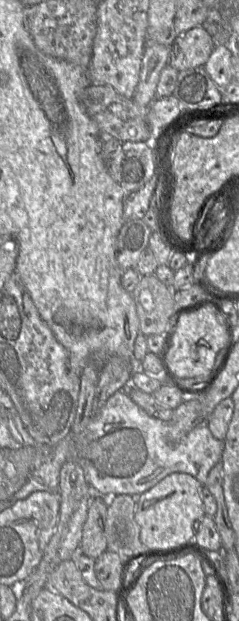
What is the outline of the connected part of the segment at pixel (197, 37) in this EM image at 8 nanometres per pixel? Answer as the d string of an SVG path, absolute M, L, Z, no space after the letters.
M204 26L178 34L170 47L168 64L177 71L204 66L215 47L215 38Z

